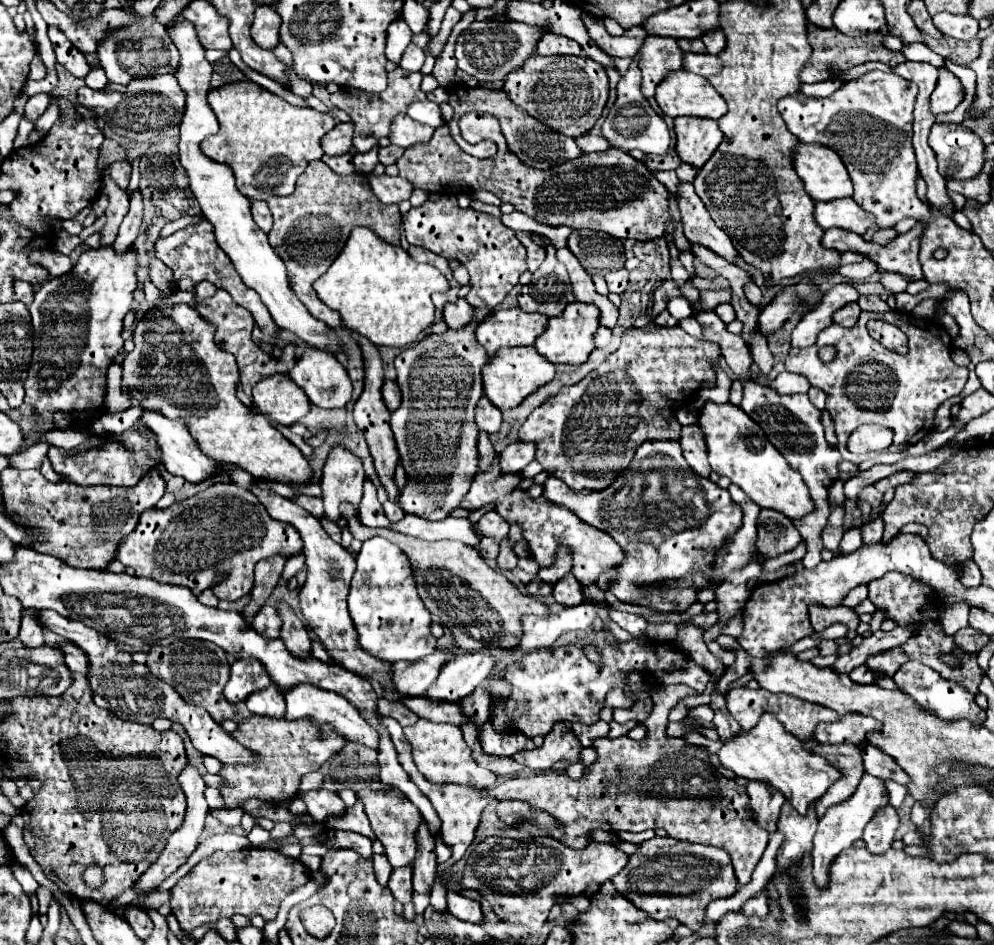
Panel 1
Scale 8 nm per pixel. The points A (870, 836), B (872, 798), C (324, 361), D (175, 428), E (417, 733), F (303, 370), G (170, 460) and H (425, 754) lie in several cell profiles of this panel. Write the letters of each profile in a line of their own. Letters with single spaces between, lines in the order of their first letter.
A
B
C F
D G
E H

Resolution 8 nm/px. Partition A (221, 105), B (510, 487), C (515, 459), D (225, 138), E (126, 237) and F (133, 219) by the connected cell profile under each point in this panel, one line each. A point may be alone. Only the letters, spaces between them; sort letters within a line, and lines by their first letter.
A D
B
C
E F

